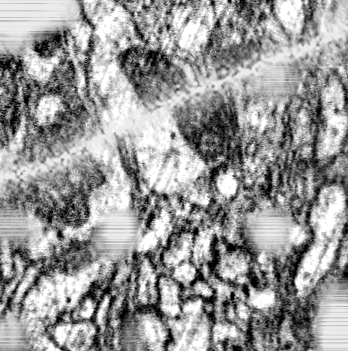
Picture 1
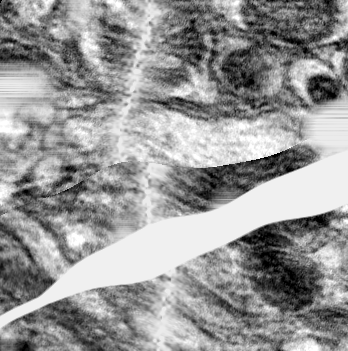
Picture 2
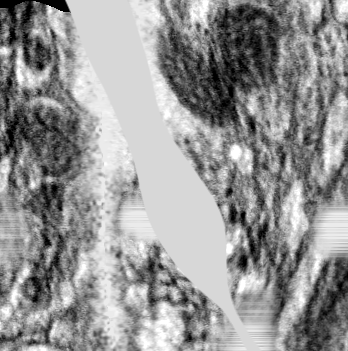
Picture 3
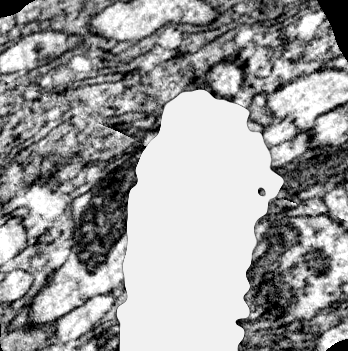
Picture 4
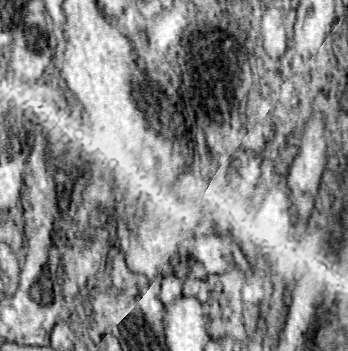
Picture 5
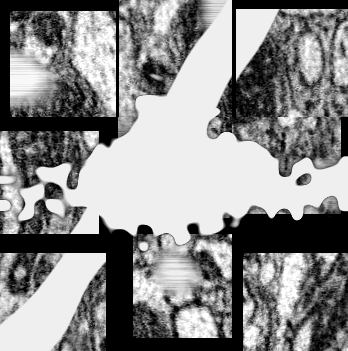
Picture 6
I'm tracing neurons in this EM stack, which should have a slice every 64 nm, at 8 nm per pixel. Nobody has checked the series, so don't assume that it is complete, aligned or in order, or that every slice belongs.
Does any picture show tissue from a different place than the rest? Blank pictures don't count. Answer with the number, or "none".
none

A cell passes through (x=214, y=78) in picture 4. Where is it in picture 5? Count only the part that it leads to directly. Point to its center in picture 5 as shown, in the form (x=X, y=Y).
(x=199, y=256)

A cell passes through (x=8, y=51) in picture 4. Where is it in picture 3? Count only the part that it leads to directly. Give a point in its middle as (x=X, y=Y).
(x=340, y=122)

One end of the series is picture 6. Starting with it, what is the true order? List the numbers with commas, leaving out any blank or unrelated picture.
6, 5, 3, 2, 1, 4

